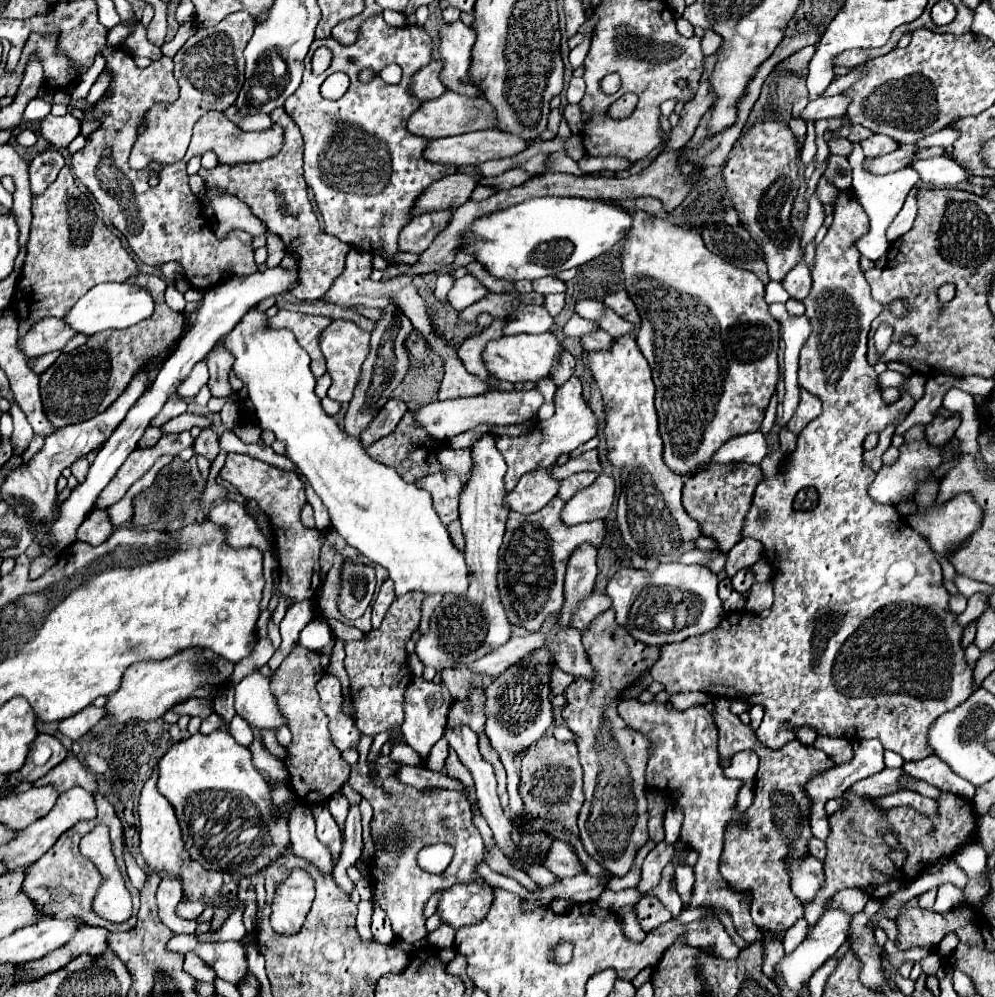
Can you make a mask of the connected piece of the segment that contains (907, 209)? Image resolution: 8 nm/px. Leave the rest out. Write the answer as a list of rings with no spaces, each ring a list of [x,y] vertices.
[[[917,188],[911,190],[911,194],[907,196],[907,202],[903,204],[901,212],[895,216],[895,220],[887,228],[887,240],[889,242],[895,242],[897,238],[901,238],[905,232],[911,230],[913,220],[917,216],[917,200],[915,200],[915,196],[917,196]]]

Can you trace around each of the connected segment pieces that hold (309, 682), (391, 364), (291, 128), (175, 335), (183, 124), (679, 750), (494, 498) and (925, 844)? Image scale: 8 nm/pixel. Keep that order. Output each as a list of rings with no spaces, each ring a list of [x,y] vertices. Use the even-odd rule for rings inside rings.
[[[301,644],[289,652],[279,670],[273,676],[271,692],[277,698],[279,712],[285,716],[287,726],[293,734],[291,744],[287,746],[285,766],[289,772],[289,786],[297,794],[301,802],[307,804],[323,804],[331,796],[343,792],[343,784],[349,780],[349,764],[341,760],[341,752],[331,746],[331,736],[327,730],[327,716],[319,710],[319,694],[315,690],[317,682],[323,676],[323,668],[319,664],[319,654],[309,652]],[[291,754],[293,754],[293,776],[291,776]]]
[[[387,304],[381,310],[381,318],[375,320],[373,332],[371,332],[371,346],[369,346],[367,360],[363,362],[363,370],[361,370],[361,378],[355,388],[355,396],[349,402],[349,408],[345,412],[347,434],[359,436],[367,428],[367,424],[375,418],[379,408],[383,408],[383,404],[389,400],[391,392],[401,384],[401,380],[409,368],[405,342],[411,332],[413,332],[413,326],[411,326],[409,318],[395,304]]]
[[[275,108],[271,112],[271,120],[285,132],[283,148],[275,158],[251,164],[217,164],[211,170],[201,168],[199,176],[203,178],[205,188],[233,194],[243,200],[251,208],[253,216],[265,222],[267,232],[279,236],[285,242],[287,252],[299,256],[299,274],[303,274],[303,282],[299,282],[291,294],[299,300],[319,300],[331,288],[331,282],[343,272],[343,262],[351,246],[339,242],[339,238],[331,234],[325,234],[319,226],[313,204],[307,196],[307,182],[303,178],[303,138],[293,118],[285,112],[285,108]]]
[[[135,274],[125,280],[127,284],[143,286],[155,300],[155,312],[146,320],[127,328],[127,330],[107,330],[91,336],[83,346],[75,348],[69,354],[61,354],[55,364],[51,364],[41,374],[41,400],[43,410],[53,424],[53,428],[61,428],[73,422],[81,422],[105,412],[117,396],[129,386],[131,378],[145,368],[153,358],[157,360],[157,368],[149,374],[147,386],[153,384],[159,368],[171,356],[177,340],[183,336],[187,318],[183,312],[175,312],[165,304],[165,284],[157,274]]]
[[[235,12],[219,22],[215,28],[199,28],[185,46],[175,54],[175,78],[181,88],[181,96],[171,106],[153,106],[147,112],[147,118],[141,126],[139,140],[133,146],[133,154],[129,158],[131,168],[143,170],[151,162],[157,164],[171,164],[183,158],[193,124],[209,110],[227,110],[241,86],[243,86],[243,72],[245,72],[245,58],[243,50],[253,34],[253,16],[247,12]]]
[[[623,700],[619,702],[619,714],[623,716],[623,720],[633,726],[635,730],[647,734],[653,742],[653,754],[649,758],[649,766],[647,766],[647,786],[649,788],[679,788],[683,794],[681,798],[677,800],[679,804],[683,804],[683,810],[685,810],[685,820],[683,820],[683,826],[681,826],[681,836],[679,840],[685,842],[691,850],[697,852],[697,864],[695,864],[695,888],[693,888],[693,902],[691,902],[691,908],[695,906],[703,906],[703,904],[713,904],[717,908],[723,908],[731,914],[733,922],[735,922],[735,930],[739,932],[741,938],[745,938],[747,942],[761,942],[763,944],[763,974],[775,978],[775,966],[779,962],[779,956],[783,956],[783,936],[775,934],[775,936],[767,936],[763,934],[763,930],[753,922],[751,914],[749,914],[749,908],[751,908],[751,898],[745,900],[745,896],[737,890],[733,890],[725,880],[723,876],[719,874],[719,858],[721,858],[721,852],[723,852],[723,834],[727,830],[727,824],[737,820],[737,824],[741,826],[745,822],[745,814],[737,812],[735,806],[737,806],[737,794],[743,786],[741,780],[731,780],[723,774],[717,758],[717,726],[713,722],[713,716],[711,712],[705,708],[705,706],[691,706],[687,710],[677,710],[677,708],[671,708],[667,704],[661,704],[661,702],[651,702],[651,704],[643,704],[639,700]]]
[[[483,434],[481,440],[473,444],[475,468],[467,480],[461,502],[459,502],[459,520],[465,536],[465,562],[469,570],[469,588],[465,594],[445,594],[439,602],[435,614],[429,622],[429,632],[423,634],[415,646],[419,660],[435,668],[437,672],[445,668],[455,668],[457,664],[471,664],[485,656],[487,652],[503,646],[511,636],[511,624],[507,622],[505,610],[499,600],[497,590],[497,552],[505,534],[505,522],[509,510],[503,506],[503,474],[507,472],[505,460],[495,448],[495,438]]]
[[[941,792],[937,798],[939,812],[937,816],[929,818],[921,812],[917,812],[911,806],[899,806],[891,810],[875,810],[873,806],[865,804],[855,794],[843,794],[849,800],[849,812],[839,812],[829,816],[831,834],[827,838],[827,858],[823,860],[823,872],[825,882],[819,888],[815,900],[803,902],[805,920],[809,926],[815,926],[815,922],[825,912],[825,902],[845,888],[859,888],[873,900],[883,900],[897,892],[901,886],[911,884],[927,866],[935,864],[941,858],[949,858],[951,854],[957,854],[963,846],[975,842],[977,834],[977,816],[973,802],[955,796],[951,792]],[[855,822],[855,826],[863,832],[861,840],[851,840],[845,832],[845,826]],[[895,832],[899,836],[899,846],[889,848],[881,834]]]

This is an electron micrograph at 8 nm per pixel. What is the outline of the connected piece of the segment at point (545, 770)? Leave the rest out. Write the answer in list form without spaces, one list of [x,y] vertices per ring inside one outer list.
[[[551,734],[543,736],[523,756],[519,776],[521,776],[519,794],[523,798],[523,804],[525,804],[525,810],[527,810],[527,818],[529,820],[541,818],[541,820],[547,820],[547,822],[559,822],[567,832],[571,832],[573,836],[579,836],[579,830],[577,830],[577,814],[579,814],[579,810],[583,806],[583,770],[581,770],[581,764],[579,764],[579,756],[577,756],[575,742],[559,742]]]

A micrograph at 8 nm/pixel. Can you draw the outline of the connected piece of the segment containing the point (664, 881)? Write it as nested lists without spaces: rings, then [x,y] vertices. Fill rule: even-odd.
[[[667,864],[661,872],[661,880],[659,884],[651,890],[651,896],[659,898],[663,902],[663,906],[675,916],[681,914],[683,910],[683,904],[681,904],[681,898],[675,888],[673,888],[673,880],[675,880],[675,866],[673,864]]]

